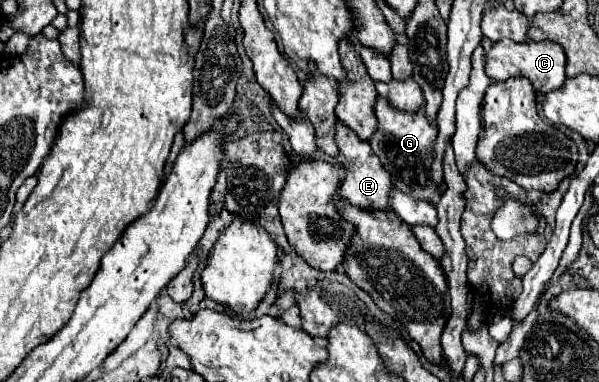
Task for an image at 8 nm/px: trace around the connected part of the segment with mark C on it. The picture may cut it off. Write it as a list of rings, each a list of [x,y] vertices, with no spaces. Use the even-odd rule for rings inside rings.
[[[497,41],[493,43],[493,49],[485,53],[485,73],[493,81],[505,81],[511,77],[527,77],[535,91],[539,93],[549,93],[553,89],[559,89],[559,85],[565,81],[565,51],[561,45],[551,43],[551,41],[525,41],[525,43],[515,43],[515,41]]]

